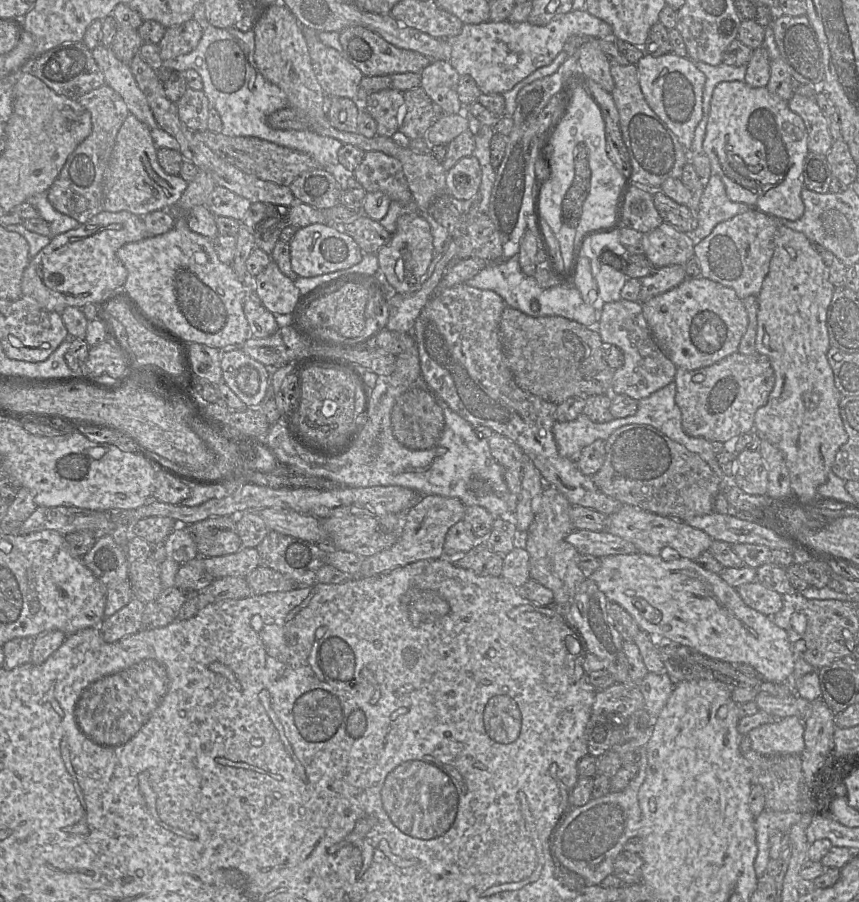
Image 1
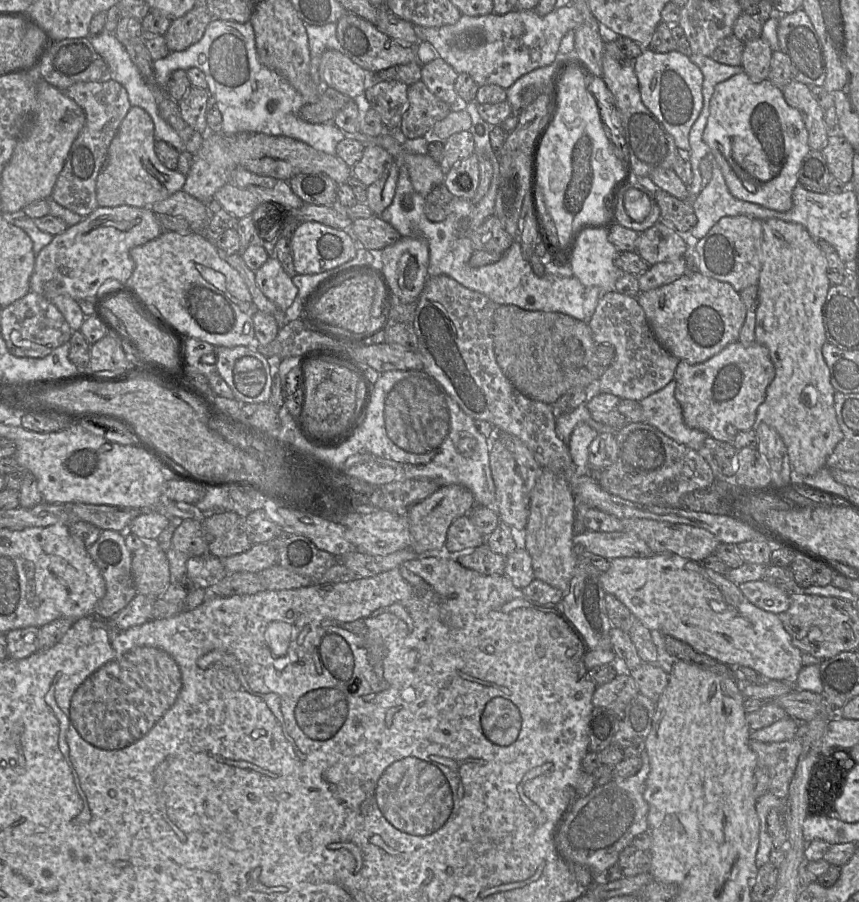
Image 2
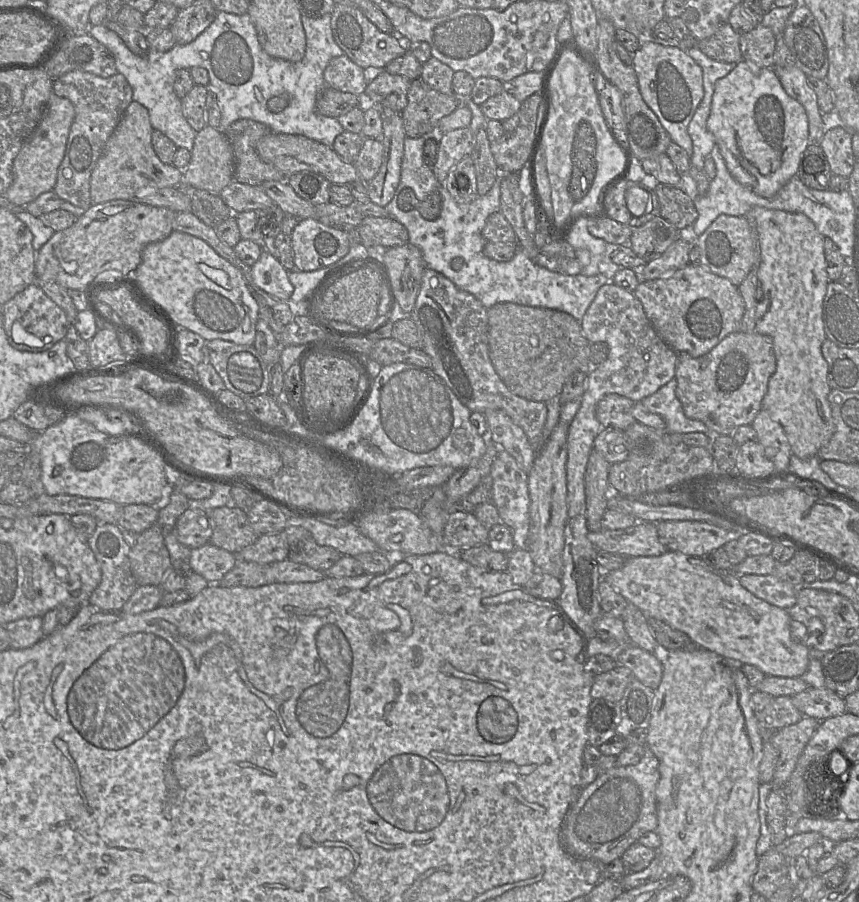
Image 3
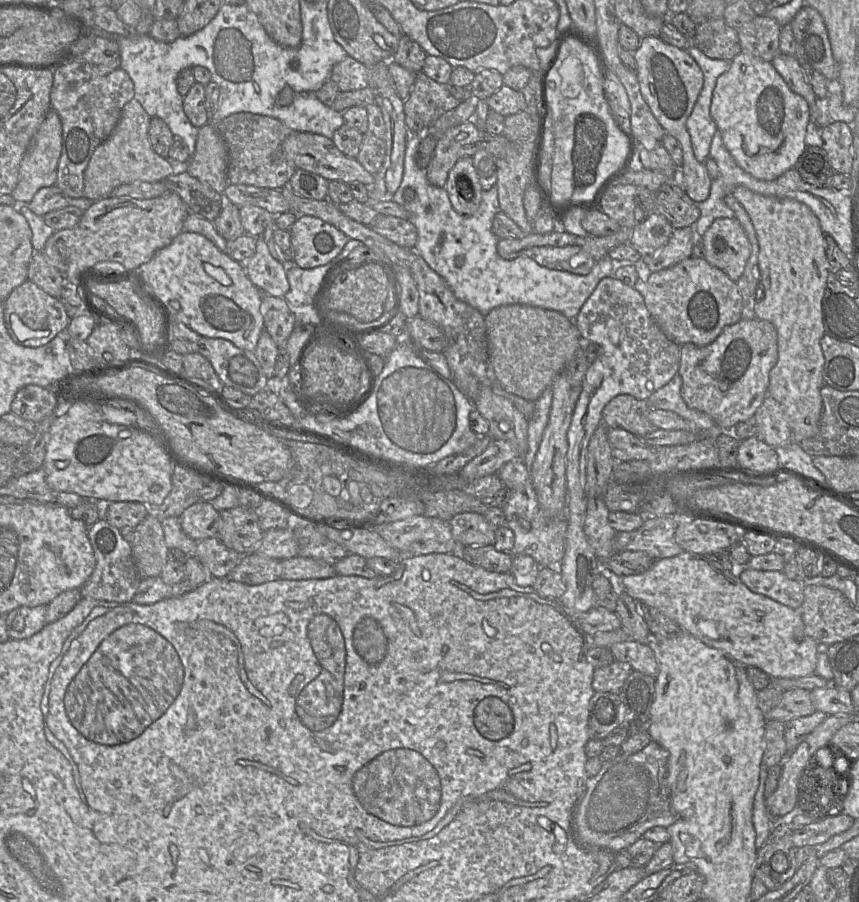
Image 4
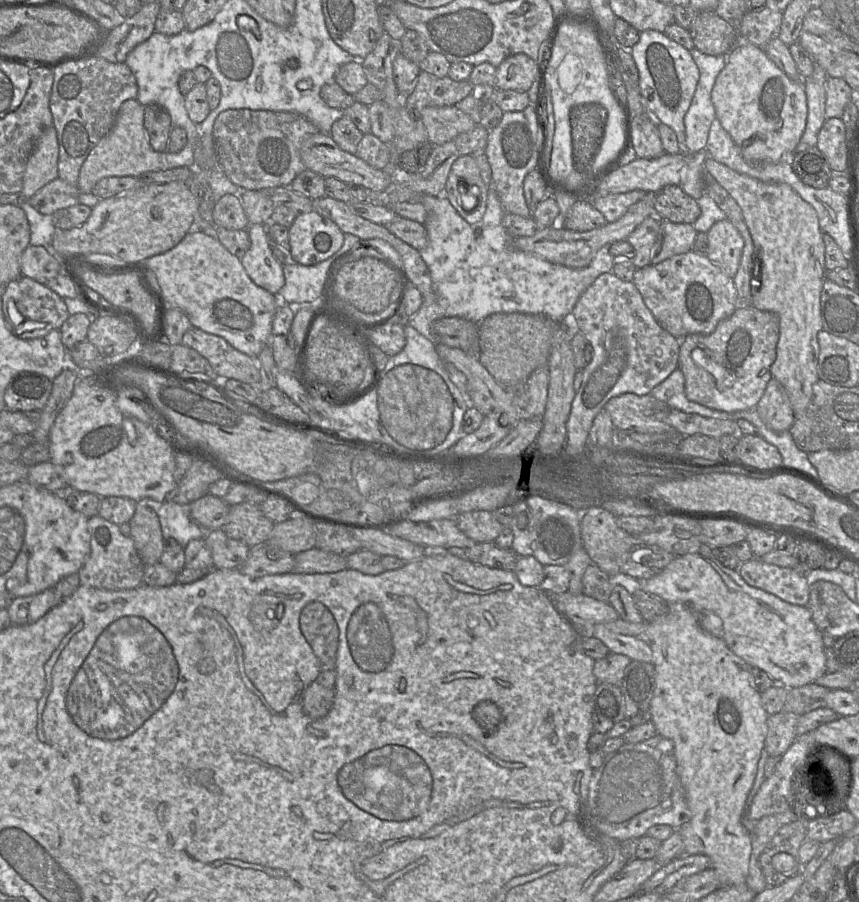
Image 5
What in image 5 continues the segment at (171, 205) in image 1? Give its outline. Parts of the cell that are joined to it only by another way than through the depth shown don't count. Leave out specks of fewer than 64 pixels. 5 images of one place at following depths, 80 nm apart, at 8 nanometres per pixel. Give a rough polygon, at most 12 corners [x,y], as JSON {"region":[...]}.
{"region":[[124,101],[82,164],[80,193],[105,177],[169,169],[150,145],[144,106]]}

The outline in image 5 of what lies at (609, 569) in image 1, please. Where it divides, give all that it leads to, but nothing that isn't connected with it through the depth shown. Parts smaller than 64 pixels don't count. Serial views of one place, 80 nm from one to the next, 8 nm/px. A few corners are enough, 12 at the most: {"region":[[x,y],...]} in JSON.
{"region":[[712,551],[639,588],[689,606],[776,684],[826,673],[810,610],[748,585]]}

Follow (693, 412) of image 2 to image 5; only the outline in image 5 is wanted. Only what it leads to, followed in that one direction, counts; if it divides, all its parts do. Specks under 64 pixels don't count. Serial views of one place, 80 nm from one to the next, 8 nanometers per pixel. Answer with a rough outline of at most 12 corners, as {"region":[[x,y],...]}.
{"region":[[736,309],[680,339],[687,399],[756,408],[779,316]]}

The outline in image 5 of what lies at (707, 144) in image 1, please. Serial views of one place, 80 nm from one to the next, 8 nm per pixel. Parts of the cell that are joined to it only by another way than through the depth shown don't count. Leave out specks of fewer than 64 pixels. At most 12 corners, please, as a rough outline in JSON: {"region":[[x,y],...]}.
{"region":[[762,48],[727,53],[711,100],[748,162],[795,153],[804,78]]}

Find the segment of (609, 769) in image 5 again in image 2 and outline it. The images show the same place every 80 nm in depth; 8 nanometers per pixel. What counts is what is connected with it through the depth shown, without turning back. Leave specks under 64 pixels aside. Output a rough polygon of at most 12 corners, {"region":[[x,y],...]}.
{"region":[[636,774],[575,799],[556,834],[564,860],[601,877],[648,832]]}

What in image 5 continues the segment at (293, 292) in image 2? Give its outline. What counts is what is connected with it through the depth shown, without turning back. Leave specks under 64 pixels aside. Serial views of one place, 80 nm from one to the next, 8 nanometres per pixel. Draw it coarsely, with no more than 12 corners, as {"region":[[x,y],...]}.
{"region":[[267,225],[246,229],[250,248],[240,259],[250,279],[271,294],[285,283]]}

